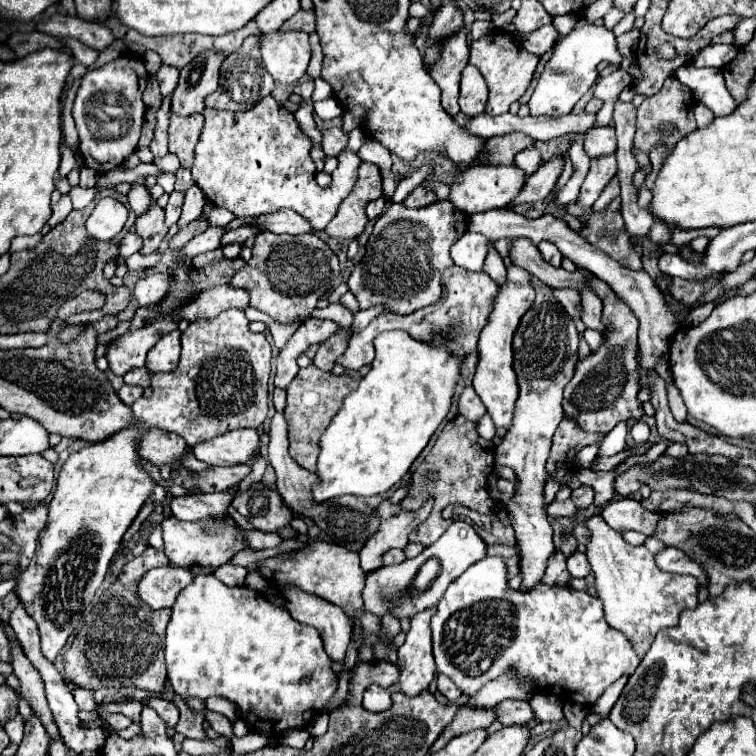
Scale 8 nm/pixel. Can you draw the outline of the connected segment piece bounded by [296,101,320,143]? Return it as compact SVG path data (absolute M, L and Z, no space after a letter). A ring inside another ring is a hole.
M306 101L306 103L302 103L302 105L298 107L298 111L296 111L296 121L298 121L300 127L308 133L308 137L312 137L314 143L320 143L320 131L318 131L318 127L316 127L314 119L312 119L312 113L314 113L312 103Z

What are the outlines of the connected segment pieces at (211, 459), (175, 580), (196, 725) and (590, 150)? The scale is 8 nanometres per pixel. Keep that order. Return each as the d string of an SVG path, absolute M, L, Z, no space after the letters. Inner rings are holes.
M238 429L194 445L192 455L206 465L240 465L248 463L258 449L258 433L254 429Z
M156 567L144 573L138 581L138 597L150 609L166 609L172 607L178 593L192 583L192 573L180 567Z
M174 693L174 705L180 711L180 721L176 725L176 731L186 735L188 739L206 739L206 733L202 729L204 723L204 713L190 709L186 705L186 699L182 699L178 693Z
M594 127L584 135L584 151L588 157L610 155L616 151L614 129L610 127Z

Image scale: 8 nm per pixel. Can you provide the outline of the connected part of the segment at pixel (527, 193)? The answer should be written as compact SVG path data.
M562 153L552 157L550 161L546 161L534 175L528 177L528 181L524 183L524 189L516 195L516 201L512 201L508 205L508 209L514 209L516 205L522 205L522 203L544 201L552 193L554 183L558 179L558 175L562 173L562 167L564 167Z

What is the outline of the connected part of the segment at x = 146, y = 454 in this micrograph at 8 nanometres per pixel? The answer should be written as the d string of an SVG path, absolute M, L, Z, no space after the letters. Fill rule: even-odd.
M146 429L142 439L136 443L136 451L140 453L140 457L152 461L158 467L162 463L168 463L170 467L180 467L182 453L190 449L176 433L168 433L164 429Z

